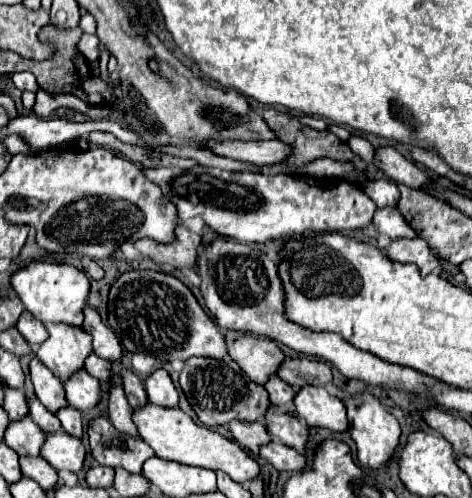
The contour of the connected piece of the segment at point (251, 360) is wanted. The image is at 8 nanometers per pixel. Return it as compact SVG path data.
M247 334L229 344L229 356L257 384L265 384L285 358L273 340Z

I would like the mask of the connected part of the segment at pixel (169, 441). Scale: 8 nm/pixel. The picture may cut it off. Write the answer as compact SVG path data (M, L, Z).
M145 404L133 412L133 422L137 426L139 436L155 450L155 456L163 460L173 460L189 466L201 466L209 470L223 470L233 480L245 482L253 480L259 474L259 464L233 440L227 440L215 430L209 430L197 422L193 422L179 408L163 408L155 404Z

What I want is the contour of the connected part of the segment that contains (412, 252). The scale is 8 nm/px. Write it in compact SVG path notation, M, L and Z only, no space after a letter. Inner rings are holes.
M395 240L389 248L385 248L387 256L395 262L403 264L417 264L423 274L431 274L437 268L443 268L441 258L427 246L425 240Z

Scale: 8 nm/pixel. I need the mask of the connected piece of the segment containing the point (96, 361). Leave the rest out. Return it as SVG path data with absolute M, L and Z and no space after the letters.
M89 354L85 358L85 370L97 378L97 380L109 380L111 378L111 362L105 358L99 358L97 354Z

